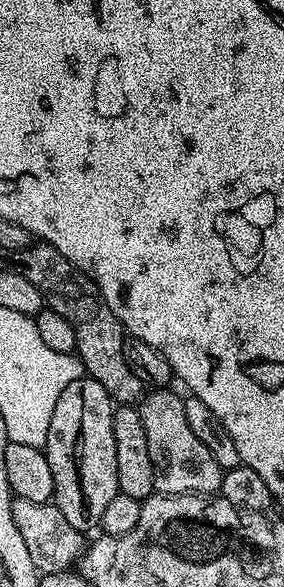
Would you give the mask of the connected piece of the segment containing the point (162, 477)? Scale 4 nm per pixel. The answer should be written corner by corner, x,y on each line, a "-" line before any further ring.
155,388
144,393
137,409
141,428
149,440
149,460
153,460
153,480
160,494
197,494
211,496
223,485
224,471
213,460
209,448
189,432
189,419
185,417
185,404
171,388

